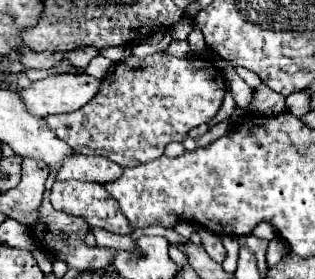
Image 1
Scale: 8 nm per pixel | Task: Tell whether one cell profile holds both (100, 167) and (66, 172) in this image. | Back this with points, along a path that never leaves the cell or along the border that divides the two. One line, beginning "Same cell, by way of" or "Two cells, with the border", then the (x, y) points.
Same cell, by way of (67, 170)

